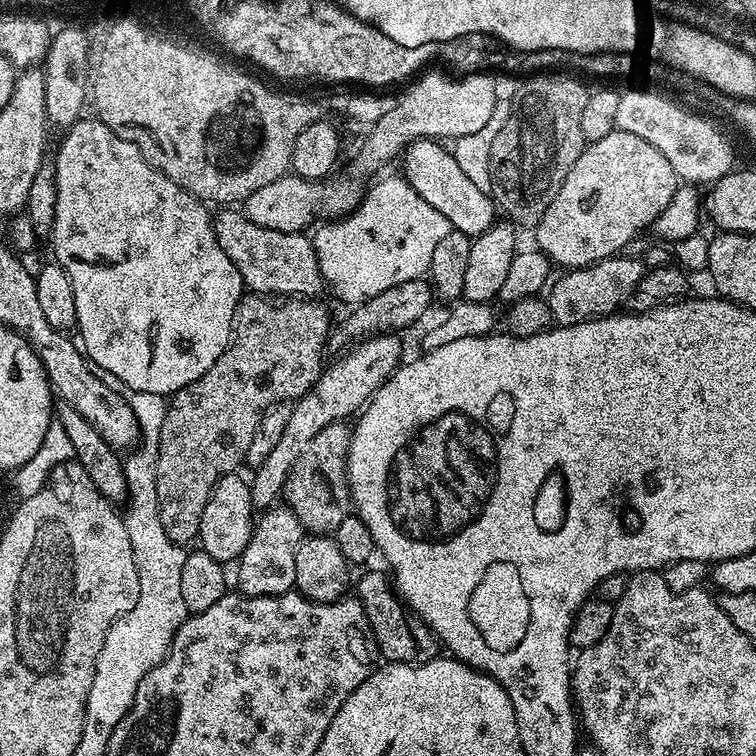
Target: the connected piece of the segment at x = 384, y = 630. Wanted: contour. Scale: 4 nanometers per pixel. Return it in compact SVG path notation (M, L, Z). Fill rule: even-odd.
M364 572L360 581L355 581L354 596L370 622L370 630L376 639L376 651L385 661L394 664L425 664L437 659L438 641L432 629L406 607L398 595L389 573ZM356 588L356 592L355 592ZM385 656L385 657L384 657Z

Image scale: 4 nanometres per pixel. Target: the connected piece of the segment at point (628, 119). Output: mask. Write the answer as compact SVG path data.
M632 88L629 92L626 92L626 90L621 91L618 100L617 129L630 134L638 134L638 138L650 142L650 146L657 148L666 160L670 162L670 166L676 172L677 177L689 185L696 186L706 182L705 185L710 186L723 178L727 172L733 171L731 142L704 117L706 115L689 107L684 107L683 104L673 99L671 95L665 95L663 96L660 92L647 92L644 88Z

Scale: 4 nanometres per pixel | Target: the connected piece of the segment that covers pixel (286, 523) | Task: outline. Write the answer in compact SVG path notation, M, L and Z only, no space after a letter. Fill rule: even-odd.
M287 506L269 507L261 516L264 517L255 521L250 542L235 565L237 589L245 596L280 596L295 589L296 555L306 533Z

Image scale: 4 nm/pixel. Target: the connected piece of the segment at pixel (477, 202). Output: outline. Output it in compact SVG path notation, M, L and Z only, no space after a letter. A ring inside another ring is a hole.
M432 138L410 143L402 156L403 175L424 201L434 206L451 222L453 229L471 238L480 236L496 222L495 201L489 193L478 189L478 186L470 181L470 178L463 173L462 166L458 165L455 155L439 144L441 144L439 141Z

